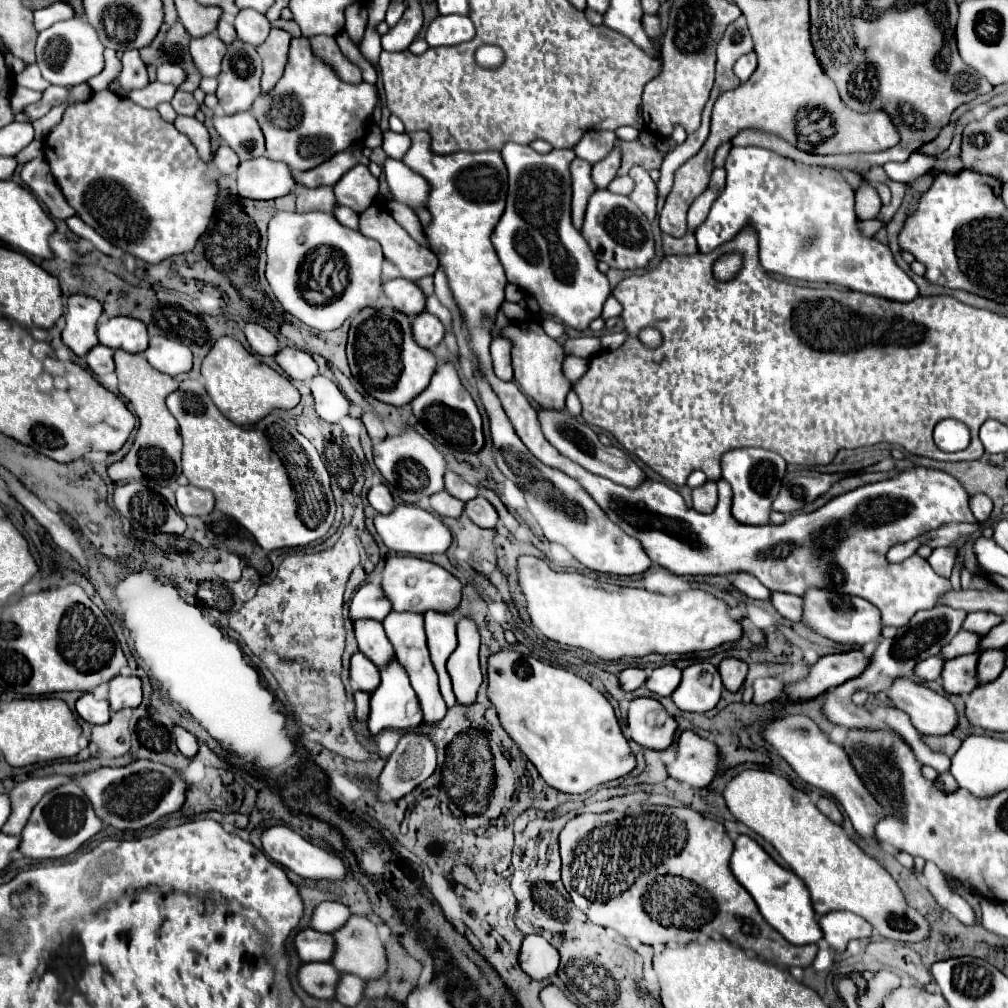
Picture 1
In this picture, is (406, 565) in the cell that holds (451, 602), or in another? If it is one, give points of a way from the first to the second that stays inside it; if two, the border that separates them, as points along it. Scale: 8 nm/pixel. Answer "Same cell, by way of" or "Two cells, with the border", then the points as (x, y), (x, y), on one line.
Same cell, by way of (442, 596), (423, 583)

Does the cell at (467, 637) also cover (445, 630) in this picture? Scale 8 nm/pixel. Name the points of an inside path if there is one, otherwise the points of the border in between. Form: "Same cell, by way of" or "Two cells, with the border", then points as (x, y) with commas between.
Two cells, with the border (457, 621), (457, 646), (454, 652), (452, 652), (452, 655), (448, 658), (446, 664), (446, 670), (450, 675), (450, 680), (457, 700), (457, 705)

